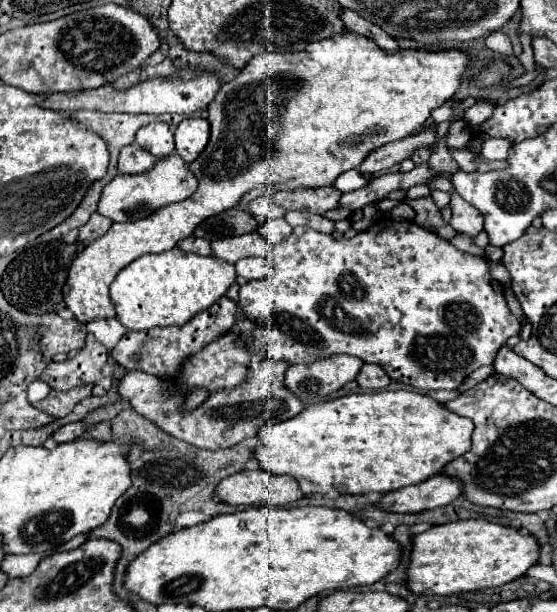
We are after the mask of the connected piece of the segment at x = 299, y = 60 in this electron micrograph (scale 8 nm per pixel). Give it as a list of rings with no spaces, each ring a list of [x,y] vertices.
[[[343,33],[315,41],[299,53],[257,55],[235,79],[221,87],[215,103],[211,103],[211,109],[207,111],[211,137],[203,153],[189,165],[189,171],[199,181],[199,189],[189,199],[165,205],[141,221],[113,223],[103,237],[87,245],[71,263],[69,277],[63,287],[67,307],[81,323],[89,323],[97,317],[115,317],[109,287],[121,269],[143,255],[173,249],[179,239],[191,237],[203,219],[229,211],[245,193],[259,185],[273,185],[279,191],[333,185],[341,173],[359,167],[371,151],[417,133],[431,117],[431,111],[453,97],[467,61],[469,57],[459,51],[399,51],[395,55],[385,55],[371,39],[357,33]]]

